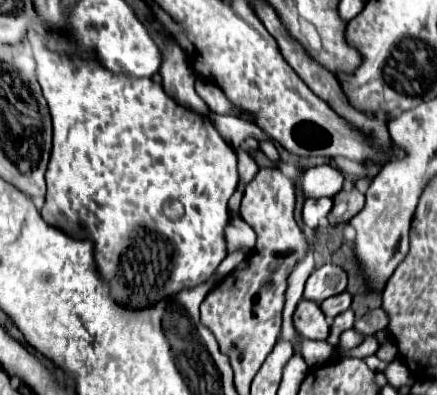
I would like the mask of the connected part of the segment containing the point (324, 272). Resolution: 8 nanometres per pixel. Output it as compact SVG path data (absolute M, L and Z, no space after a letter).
M324 265L308 277L304 299L322 303L324 299L342 291L346 291L346 273L338 265Z

